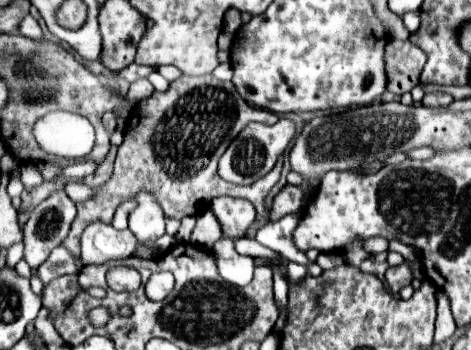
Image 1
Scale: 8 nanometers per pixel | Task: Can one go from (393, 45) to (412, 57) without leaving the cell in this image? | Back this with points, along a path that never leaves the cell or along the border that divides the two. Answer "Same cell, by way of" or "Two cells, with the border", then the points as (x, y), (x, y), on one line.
Same cell, by way of (401, 55)

